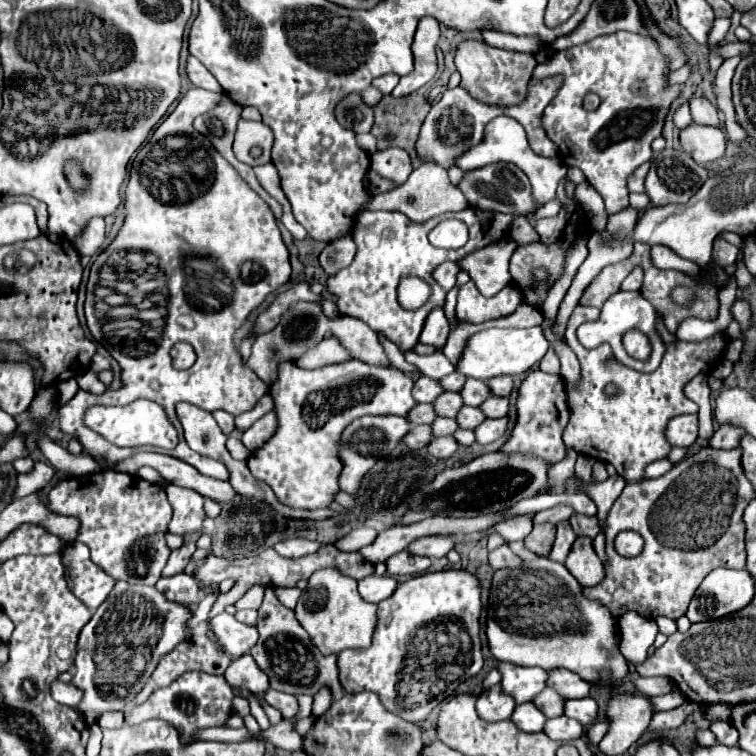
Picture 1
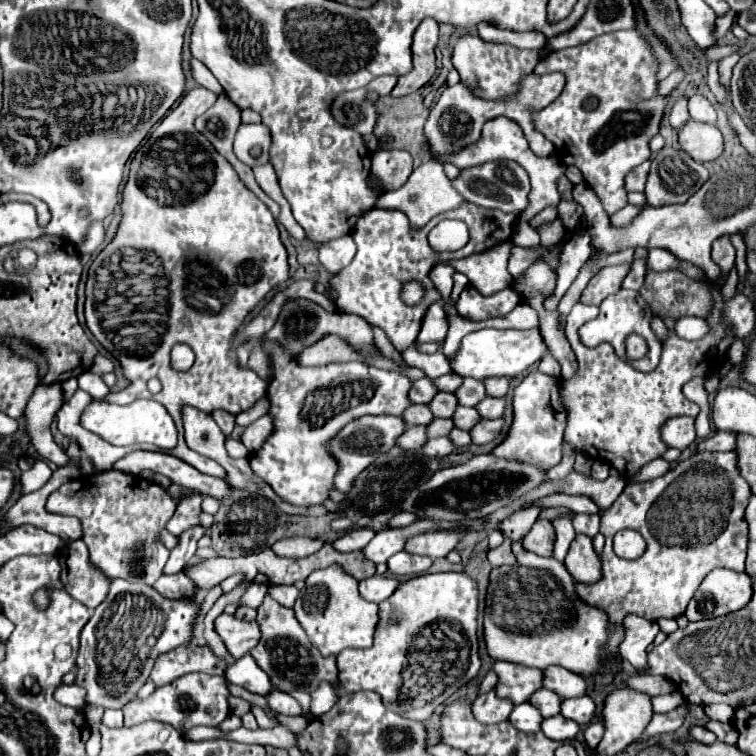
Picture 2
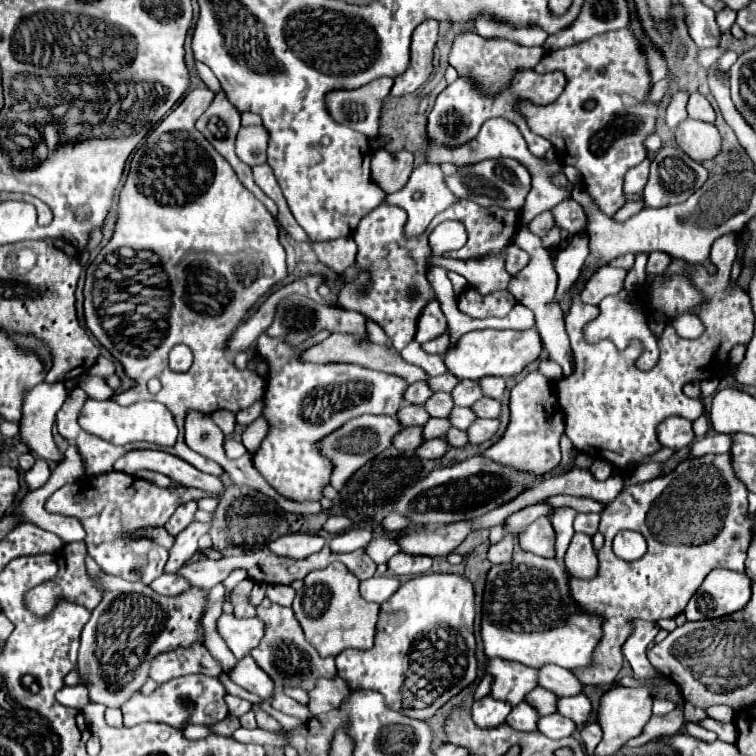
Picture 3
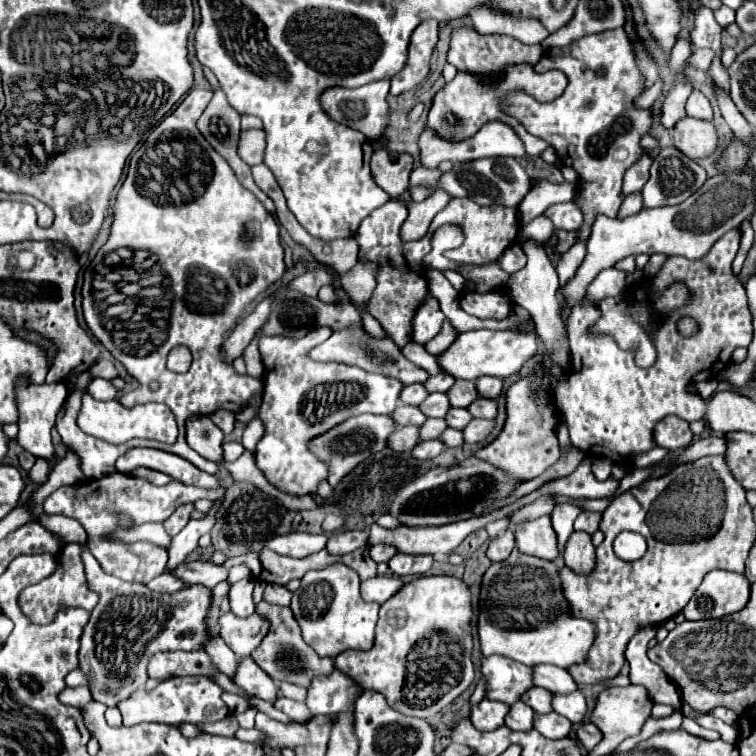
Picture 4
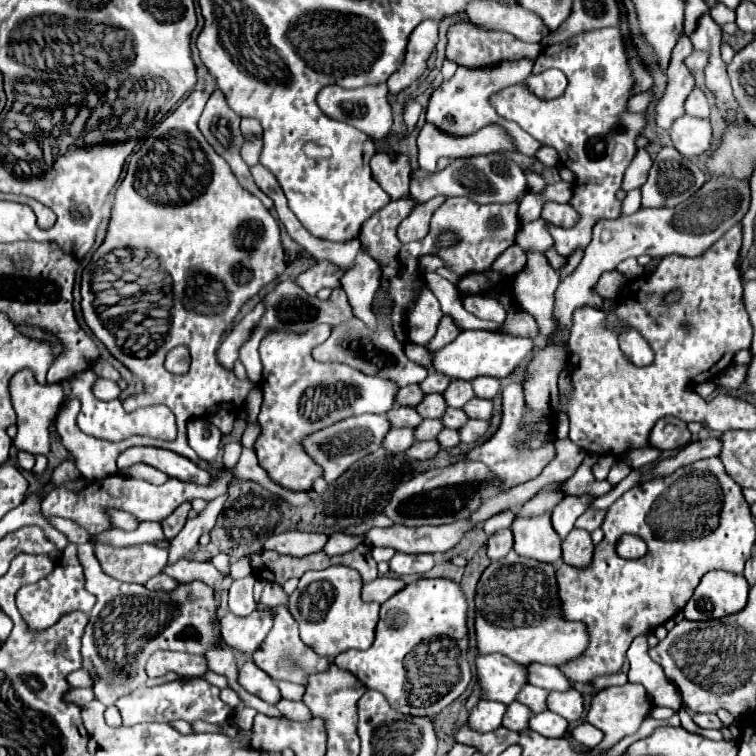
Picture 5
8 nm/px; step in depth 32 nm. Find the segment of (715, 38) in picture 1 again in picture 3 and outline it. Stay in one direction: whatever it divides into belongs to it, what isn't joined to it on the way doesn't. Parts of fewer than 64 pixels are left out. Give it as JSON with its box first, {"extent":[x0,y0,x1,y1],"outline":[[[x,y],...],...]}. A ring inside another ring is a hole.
{"extent":[716,8,736,32],"outline":[[[724,8],[724,10],[720,10],[720,12],[716,14],[716,22],[718,22],[718,26],[722,28],[722,32],[730,30],[730,26],[734,24],[734,18],[736,18],[736,12],[730,10],[730,8]]]}

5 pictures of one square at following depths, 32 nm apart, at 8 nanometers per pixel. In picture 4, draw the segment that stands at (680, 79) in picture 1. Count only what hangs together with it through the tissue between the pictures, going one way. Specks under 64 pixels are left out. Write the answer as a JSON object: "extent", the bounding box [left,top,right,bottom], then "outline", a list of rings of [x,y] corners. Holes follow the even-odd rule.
{"extent":[634,81,662,109],"outline":[[[657,81],[652,87],[646,89],[643,94],[634,100],[634,105],[639,109],[646,109],[660,97],[662,91],[662,82]]]}

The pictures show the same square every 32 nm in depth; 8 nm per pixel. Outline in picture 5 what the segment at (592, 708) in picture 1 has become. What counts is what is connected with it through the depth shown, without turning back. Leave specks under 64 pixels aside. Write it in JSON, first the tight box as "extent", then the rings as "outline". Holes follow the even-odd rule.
{"extent":[548,690,582,722],"outline":[[[576,690],[568,692],[550,692],[548,694],[548,710],[560,714],[568,722],[576,722],[582,716],[582,694]]]}

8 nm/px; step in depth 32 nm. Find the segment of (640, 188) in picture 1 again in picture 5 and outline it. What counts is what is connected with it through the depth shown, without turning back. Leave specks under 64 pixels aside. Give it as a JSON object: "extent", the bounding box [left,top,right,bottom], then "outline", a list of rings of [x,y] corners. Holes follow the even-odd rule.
{"extent":[622,148,652,192],"outline":[[[638,148],[634,160],[632,160],[630,166],[626,168],[622,188],[626,188],[626,192],[628,192],[628,190],[632,190],[632,188],[636,188],[636,186],[642,186],[642,184],[646,182],[646,178],[648,178],[650,166],[652,166],[652,158],[650,158],[650,154],[646,152],[646,148]]]}

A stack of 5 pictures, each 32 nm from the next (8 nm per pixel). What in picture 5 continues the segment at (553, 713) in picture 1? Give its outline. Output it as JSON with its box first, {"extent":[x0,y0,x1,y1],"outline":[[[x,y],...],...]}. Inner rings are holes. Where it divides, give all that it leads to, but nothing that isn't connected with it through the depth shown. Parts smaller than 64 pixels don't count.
{"extent":[516,684,548,712],"outline":[[[526,684],[516,700],[522,702],[524,706],[528,706],[532,712],[544,712],[546,710],[546,696],[548,696],[548,690],[542,690],[542,688],[536,688],[536,686],[530,686]]]}

